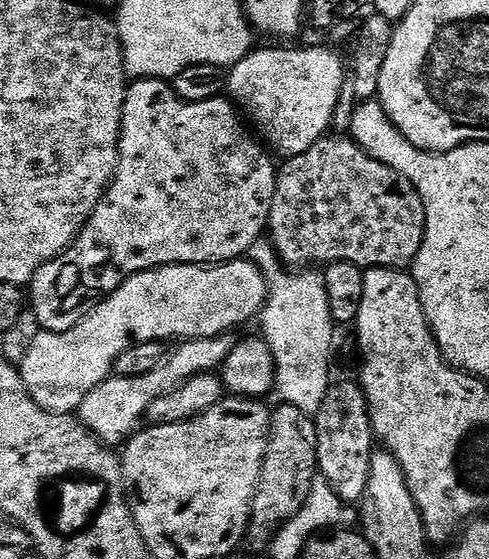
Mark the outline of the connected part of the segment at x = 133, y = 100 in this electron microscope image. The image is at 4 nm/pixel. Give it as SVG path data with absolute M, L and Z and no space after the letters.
M138 78L127 87L122 107L122 135L118 137L118 166L114 169L114 179L110 181L105 196L96 205L94 213L86 221L73 244L55 260L50 260L44 266L40 266L40 270L36 270L36 274L29 282L28 308L38 321L41 331L63 332L76 326L76 322L83 320L102 297L111 296L127 278L138 272L147 272L150 268L163 268L165 264L225 264L227 260L245 257L250 251L252 242L263 239L270 222L270 207L278 174L276 164L270 161L271 153L264 150L263 145L253 135L250 137L246 133L247 125L244 120L244 125L242 125L241 119L243 120L243 117L239 109L229 99L219 98L195 104L184 102L165 80Z

